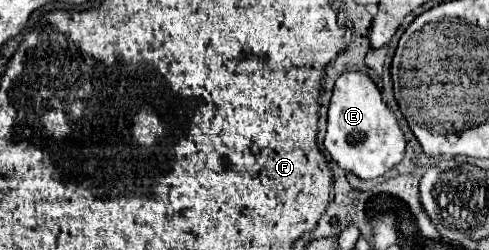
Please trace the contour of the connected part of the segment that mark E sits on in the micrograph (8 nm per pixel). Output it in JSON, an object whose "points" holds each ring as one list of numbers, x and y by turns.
{"points":[[344,72,338,76,328,106,328,130,324,148,342,170,352,172,360,180,374,180,402,160,406,148,404,134,396,116,382,102,380,90,368,74]]}

